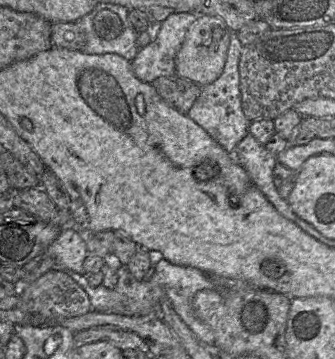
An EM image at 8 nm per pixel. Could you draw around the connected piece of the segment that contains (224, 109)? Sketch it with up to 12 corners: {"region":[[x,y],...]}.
{"region":[[231,32],[221,75],[186,115],[229,154],[248,133],[242,111],[242,44]]}

